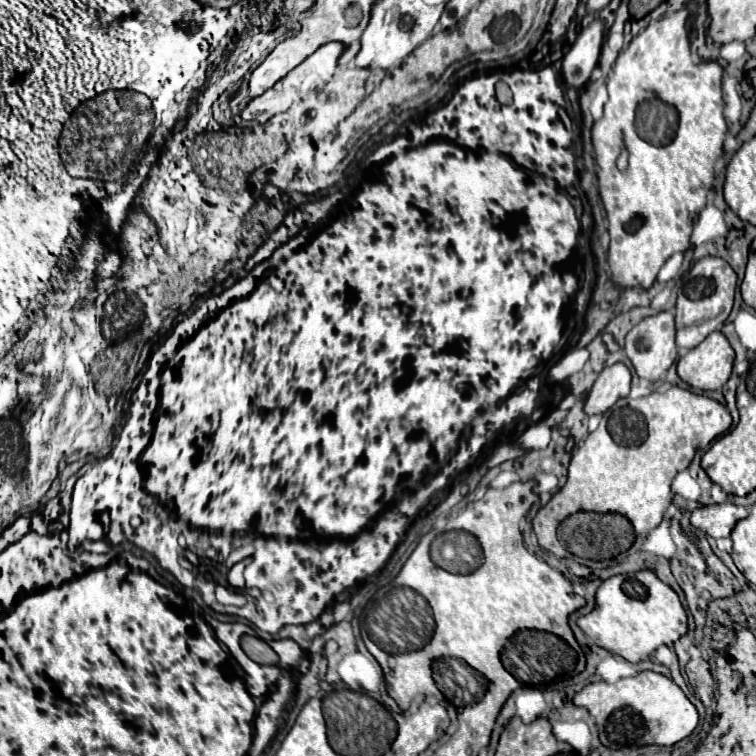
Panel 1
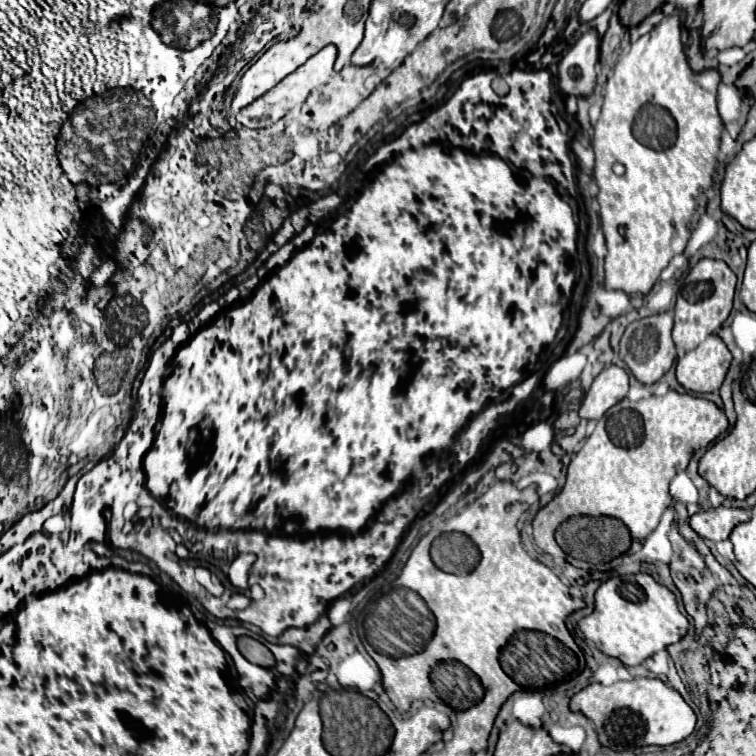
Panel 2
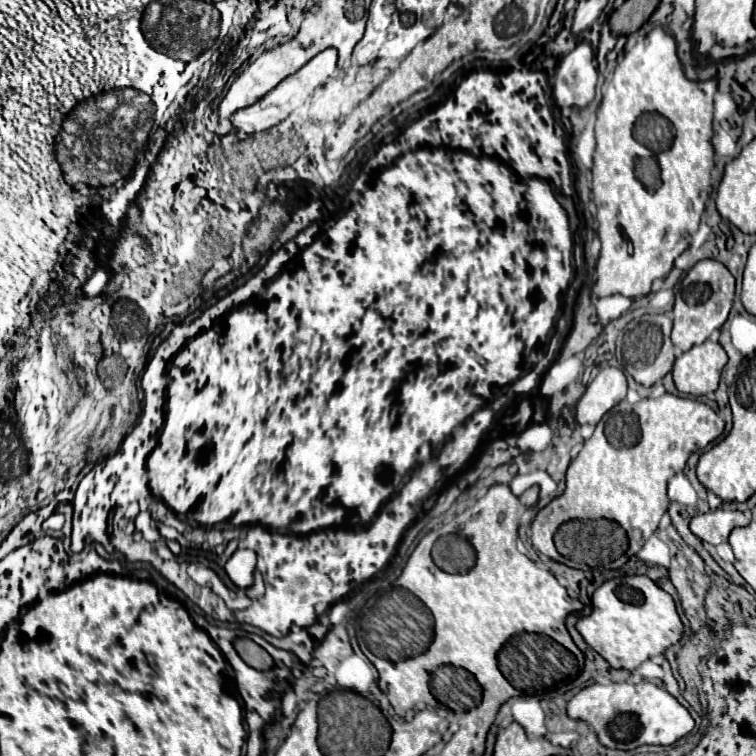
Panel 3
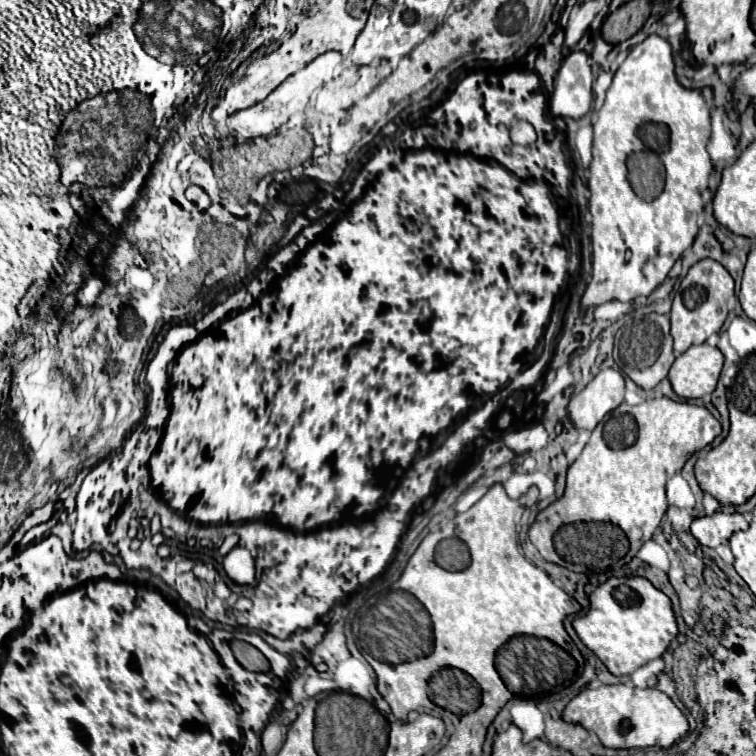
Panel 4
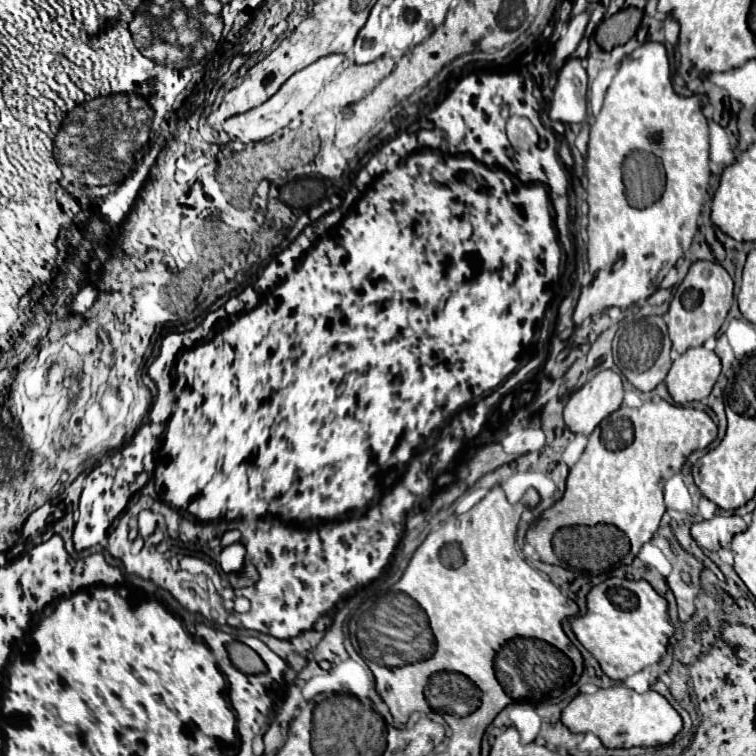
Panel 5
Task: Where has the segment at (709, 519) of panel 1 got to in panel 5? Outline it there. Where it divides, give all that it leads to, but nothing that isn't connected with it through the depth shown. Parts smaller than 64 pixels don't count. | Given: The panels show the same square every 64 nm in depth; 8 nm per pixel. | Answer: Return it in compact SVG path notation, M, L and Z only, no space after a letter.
M732 514L732 516L714 516L712 520L702 520L692 526L692 538L700 548L706 550L720 550L730 548L730 542L736 534L746 530L746 522Z

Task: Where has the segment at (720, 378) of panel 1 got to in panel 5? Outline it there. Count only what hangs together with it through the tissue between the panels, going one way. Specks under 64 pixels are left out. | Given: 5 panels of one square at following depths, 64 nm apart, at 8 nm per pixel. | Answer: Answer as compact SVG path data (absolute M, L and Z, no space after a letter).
M690 348L672 362L666 388L676 404L704 400L720 374L720 360L706 348Z

